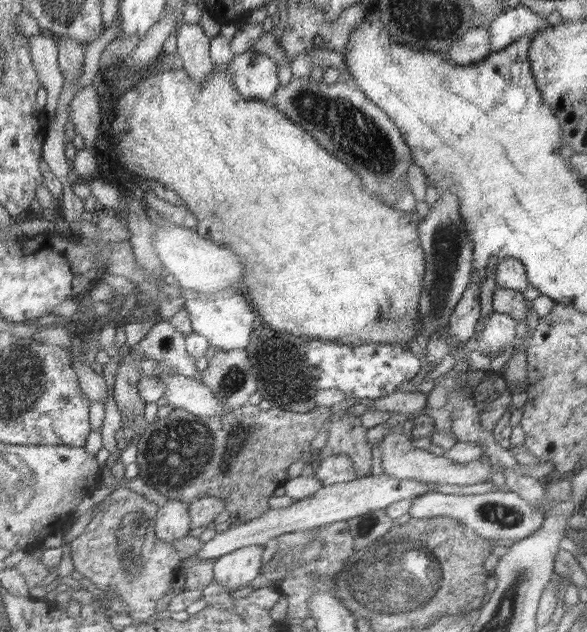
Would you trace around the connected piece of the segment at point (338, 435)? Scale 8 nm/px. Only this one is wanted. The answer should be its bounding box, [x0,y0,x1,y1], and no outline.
[320,410,374,478]

